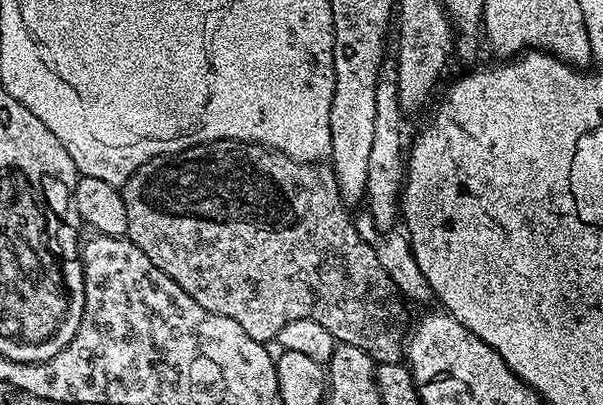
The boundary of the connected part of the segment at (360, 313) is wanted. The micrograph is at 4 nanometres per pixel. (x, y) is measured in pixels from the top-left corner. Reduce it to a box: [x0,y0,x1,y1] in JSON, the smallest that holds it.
[120,139,407,364]

